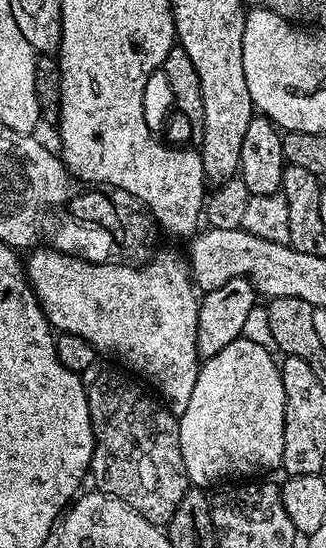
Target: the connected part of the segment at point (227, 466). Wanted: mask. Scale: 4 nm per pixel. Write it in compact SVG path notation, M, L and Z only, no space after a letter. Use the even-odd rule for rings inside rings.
M241 337L201 362L194 393L190 393L190 405L186 405L186 413L178 417L182 461L193 488L208 489L211 483L232 479L235 475L256 477L259 471L272 471L283 464L286 393L282 389L280 363L276 357L273 352L262 349L262 345L254 345L254 341Z

